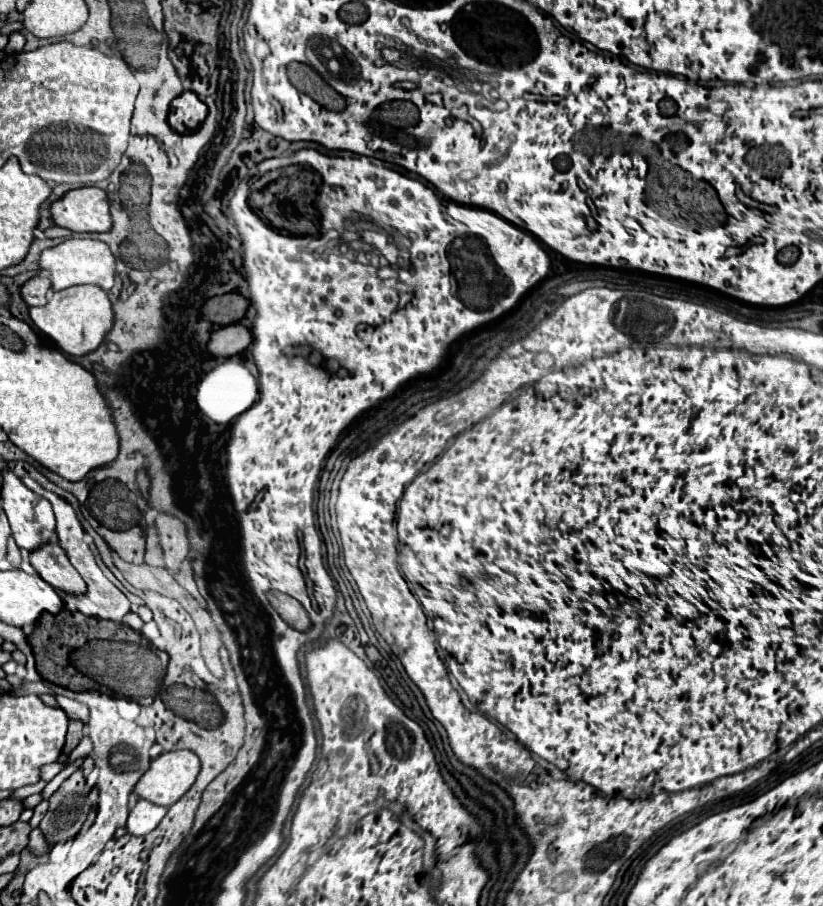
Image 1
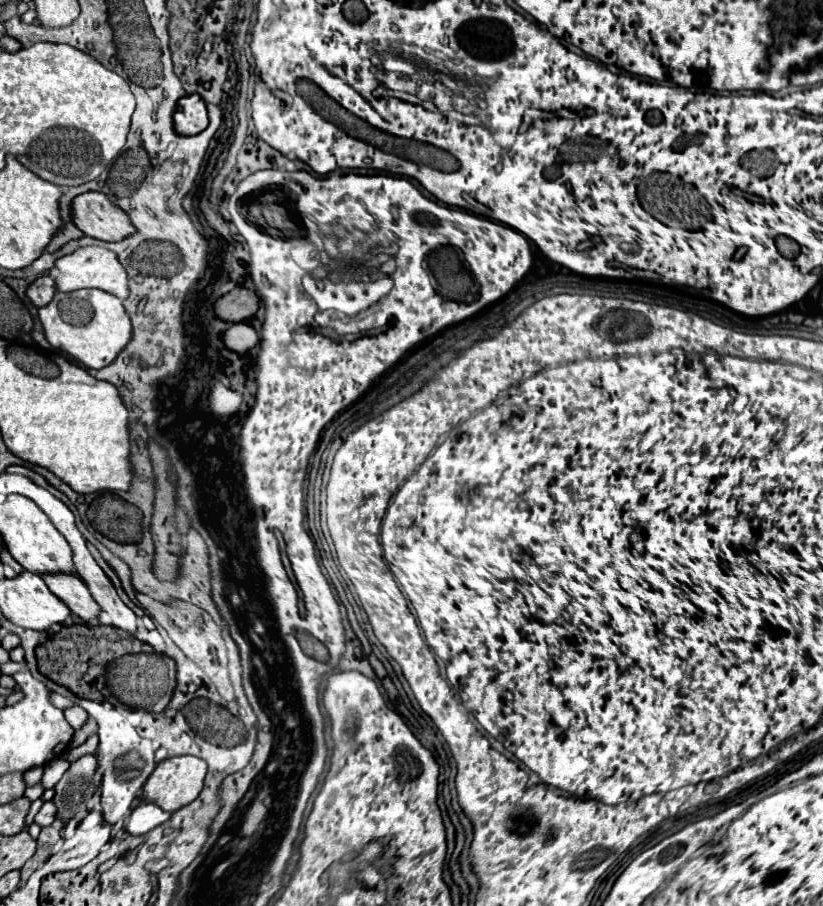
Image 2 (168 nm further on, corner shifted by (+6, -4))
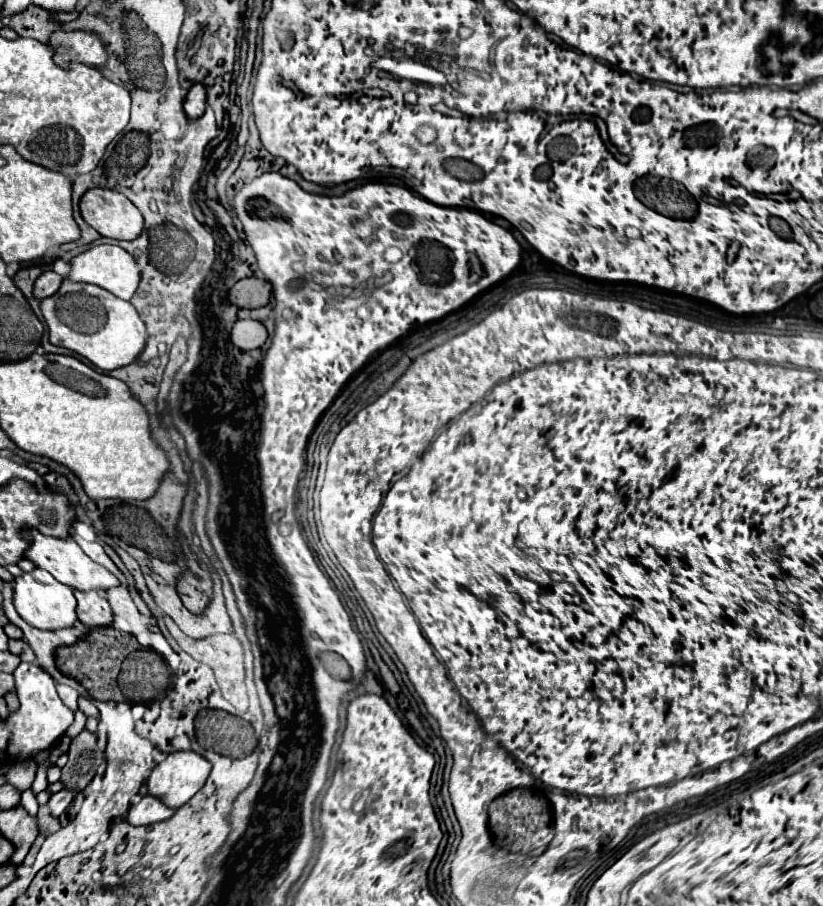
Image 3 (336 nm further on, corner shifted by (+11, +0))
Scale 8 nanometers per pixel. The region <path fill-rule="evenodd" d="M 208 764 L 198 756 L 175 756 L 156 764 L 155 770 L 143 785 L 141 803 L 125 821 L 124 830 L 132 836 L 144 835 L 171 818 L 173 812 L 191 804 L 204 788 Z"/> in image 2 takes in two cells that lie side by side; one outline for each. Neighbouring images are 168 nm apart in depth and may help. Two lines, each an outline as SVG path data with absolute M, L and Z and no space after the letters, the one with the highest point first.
M175 756L156 764L155 770L143 785L141 800L157 804L166 812L173 813L199 797L204 788L208 764L198 756Z
M142 801L133 809L125 821L124 830L132 836L144 835L171 818L172 813L161 809L157 804Z

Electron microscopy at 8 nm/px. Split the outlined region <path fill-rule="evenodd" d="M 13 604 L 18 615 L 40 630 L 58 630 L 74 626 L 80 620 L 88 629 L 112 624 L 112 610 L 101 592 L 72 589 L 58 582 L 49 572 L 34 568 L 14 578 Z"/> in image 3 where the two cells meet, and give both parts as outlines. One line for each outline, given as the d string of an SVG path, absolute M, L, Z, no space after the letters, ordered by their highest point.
M34 568L32 572L14 578L13 604L18 615L30 626L40 630L58 630L74 626L78 620L76 615L77 600L72 588L58 582L49 572Z
M72 589L72 593L77 600L76 615L78 620L88 629L112 624L112 610L107 600L102 597L101 592Z

